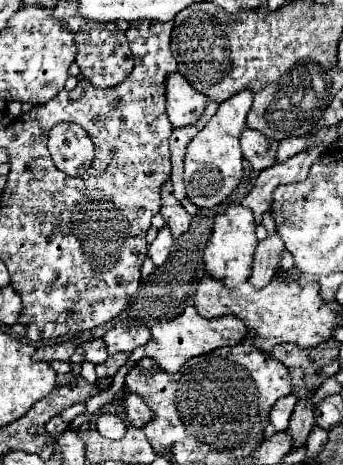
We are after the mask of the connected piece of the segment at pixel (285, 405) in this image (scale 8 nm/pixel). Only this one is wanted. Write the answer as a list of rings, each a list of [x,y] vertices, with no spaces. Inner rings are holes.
[[[289,394],[285,398],[281,398],[279,402],[275,402],[275,406],[271,408],[271,424],[277,426],[277,430],[287,430],[289,426],[289,418],[293,414],[293,408],[297,404],[297,396],[295,394]]]

